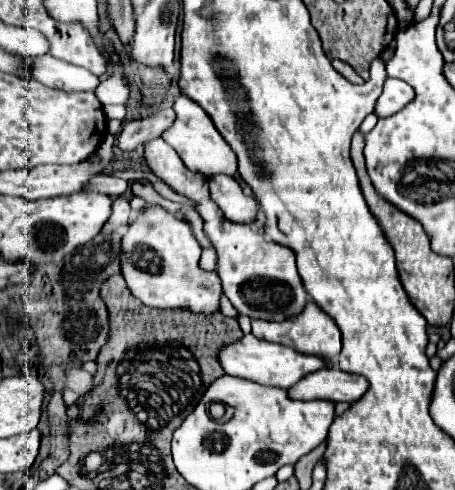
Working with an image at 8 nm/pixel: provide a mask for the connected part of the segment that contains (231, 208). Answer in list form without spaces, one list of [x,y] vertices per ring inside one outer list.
[[[211,176],[209,178],[211,198],[219,204],[227,220],[239,224],[251,224],[257,216],[257,206],[251,196],[247,196],[241,184],[233,176]]]

